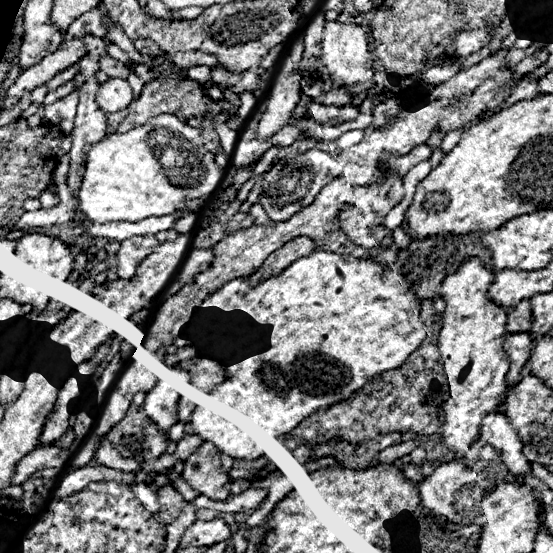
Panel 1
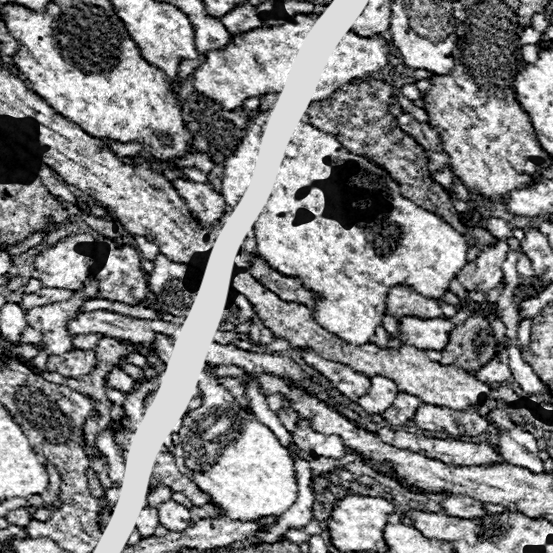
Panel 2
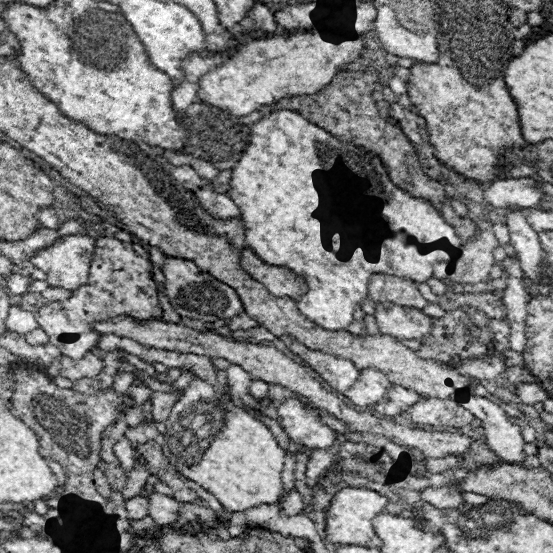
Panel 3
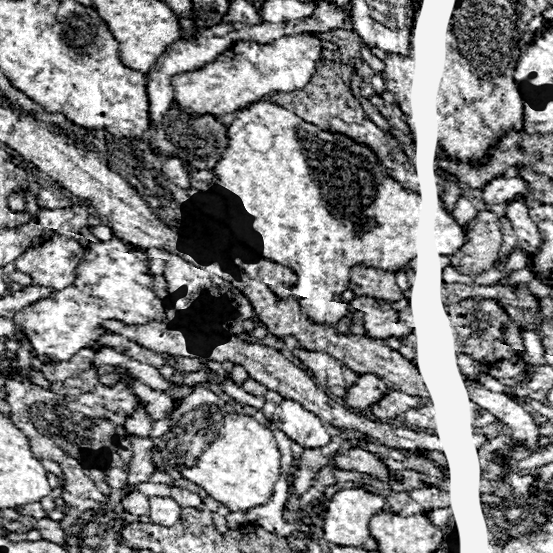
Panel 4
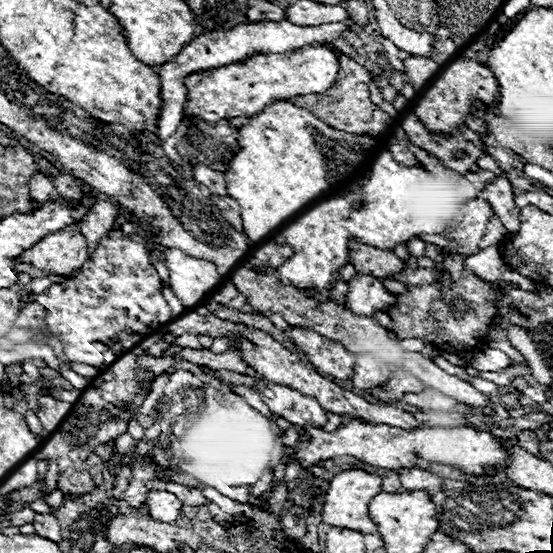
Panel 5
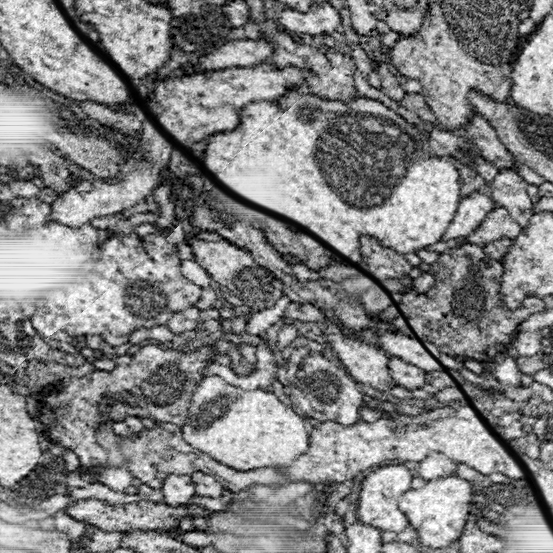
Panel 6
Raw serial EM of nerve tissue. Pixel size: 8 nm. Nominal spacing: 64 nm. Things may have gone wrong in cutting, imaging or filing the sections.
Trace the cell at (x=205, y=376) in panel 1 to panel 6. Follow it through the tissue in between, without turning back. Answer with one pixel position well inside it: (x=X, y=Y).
(x=385, y=265)

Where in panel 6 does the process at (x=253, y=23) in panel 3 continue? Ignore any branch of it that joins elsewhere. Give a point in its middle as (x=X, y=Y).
(x=238, y=11)

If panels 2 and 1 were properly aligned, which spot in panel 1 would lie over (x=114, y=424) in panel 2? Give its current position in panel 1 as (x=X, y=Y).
(x=204, y=92)

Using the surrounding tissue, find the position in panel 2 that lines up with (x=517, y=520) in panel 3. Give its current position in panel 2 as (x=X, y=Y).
(x=533, y=527)

